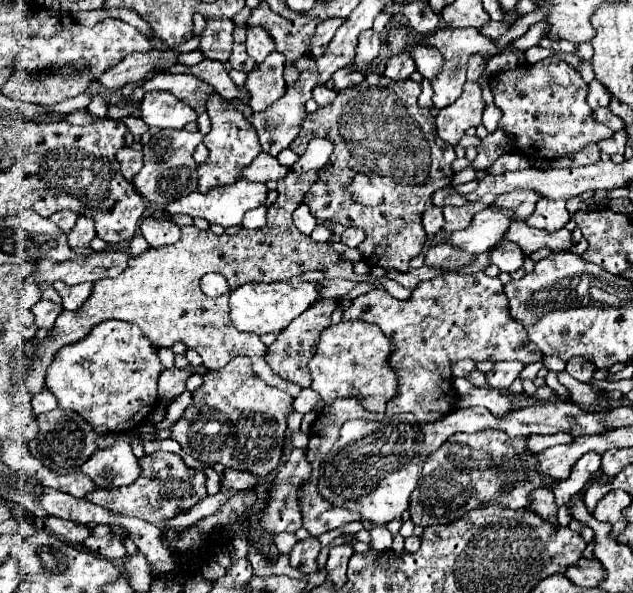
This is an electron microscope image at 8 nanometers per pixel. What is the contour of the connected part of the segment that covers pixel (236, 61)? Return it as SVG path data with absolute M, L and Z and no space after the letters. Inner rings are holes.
M238 43L238 45L232 47L232 53L230 53L228 61L230 61L232 69L238 69L238 71L244 71L244 73L250 73L256 67L254 59L250 59L250 55L246 53L244 43Z

